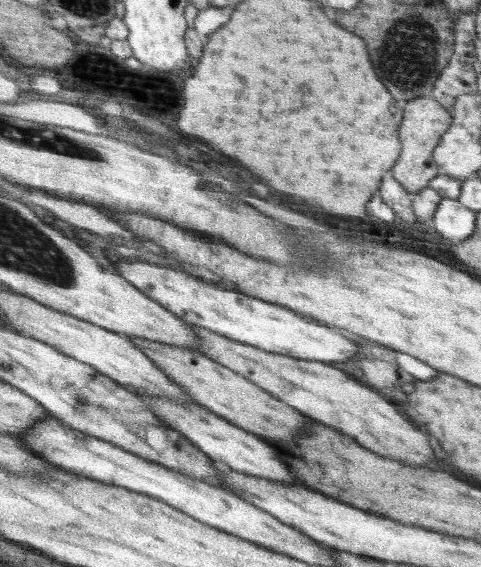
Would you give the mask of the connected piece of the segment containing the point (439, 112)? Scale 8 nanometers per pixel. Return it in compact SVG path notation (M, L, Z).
M433 97L413 99L405 105L405 123L401 123L401 143L405 143L405 155L401 155L401 163L393 167L393 177L409 193L416 194L423 190L439 174L435 149L440 145L440 139L448 132L451 124L451 110L445 109Z

